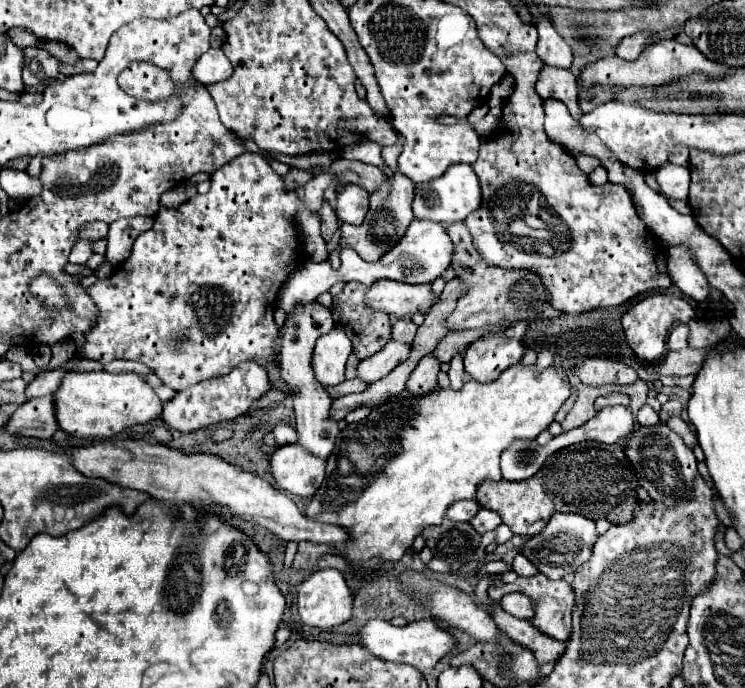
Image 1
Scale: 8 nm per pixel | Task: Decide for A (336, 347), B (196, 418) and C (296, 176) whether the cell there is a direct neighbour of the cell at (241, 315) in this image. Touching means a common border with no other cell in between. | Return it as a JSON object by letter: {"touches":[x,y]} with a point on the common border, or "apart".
{"A":"apart","B":{"touches":[220,375]},"C":{"touches":[286,185]}}

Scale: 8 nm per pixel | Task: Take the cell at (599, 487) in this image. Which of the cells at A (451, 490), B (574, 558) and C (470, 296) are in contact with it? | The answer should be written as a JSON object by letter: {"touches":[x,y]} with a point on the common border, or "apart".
{"A":{"touches":[483,482]},"B":{"touches":[563,512]},"C":"apart"}

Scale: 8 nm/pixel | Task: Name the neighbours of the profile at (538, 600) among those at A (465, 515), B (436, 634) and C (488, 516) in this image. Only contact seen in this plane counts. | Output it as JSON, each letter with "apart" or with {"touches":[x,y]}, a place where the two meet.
{"A":"apart","B":"apart","C":"apart"}

